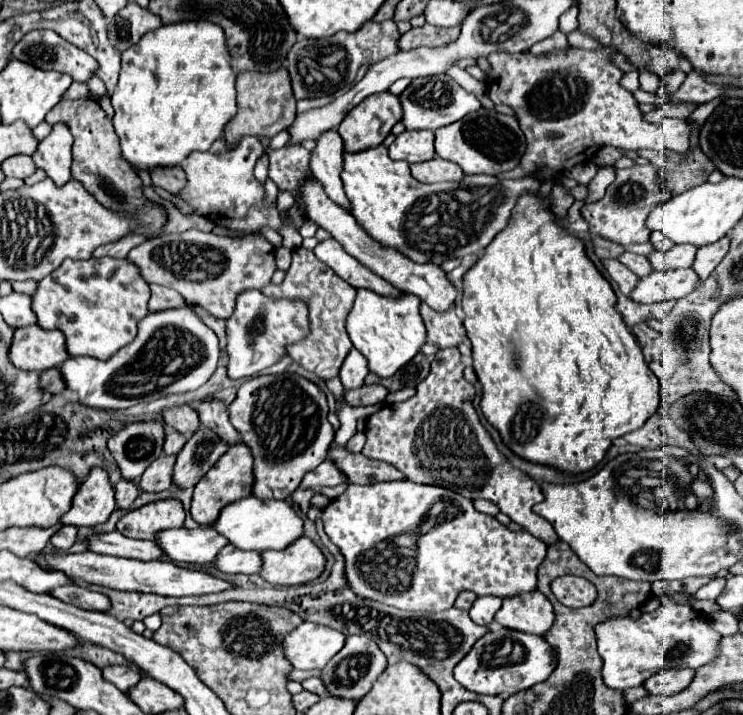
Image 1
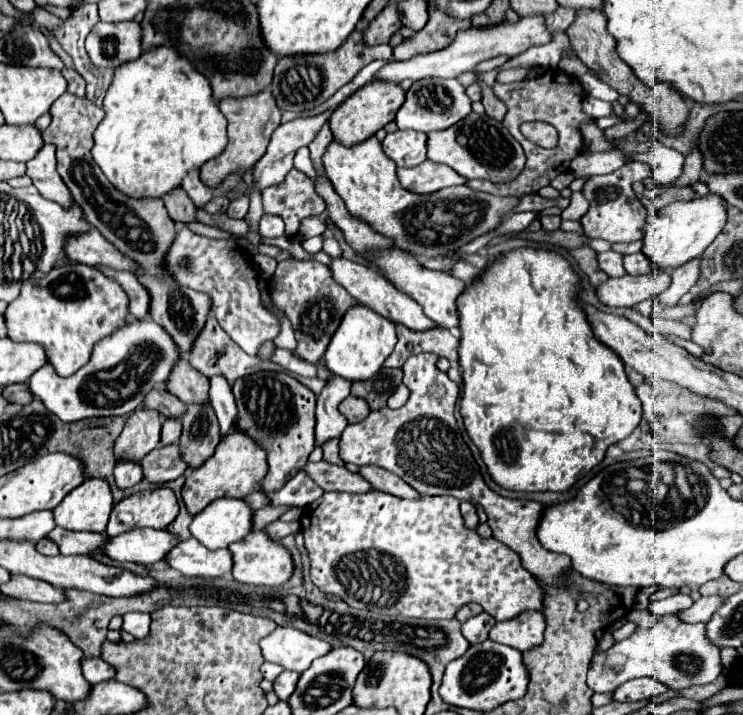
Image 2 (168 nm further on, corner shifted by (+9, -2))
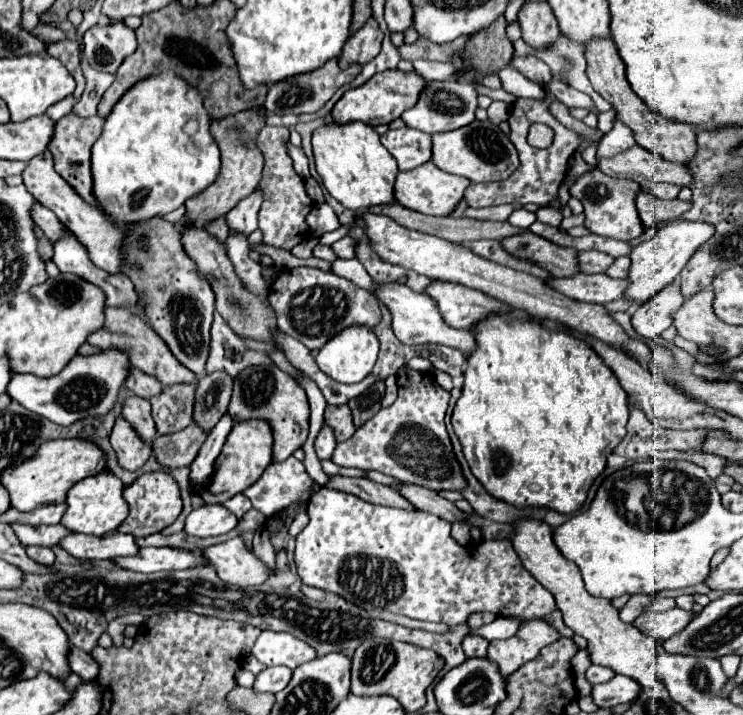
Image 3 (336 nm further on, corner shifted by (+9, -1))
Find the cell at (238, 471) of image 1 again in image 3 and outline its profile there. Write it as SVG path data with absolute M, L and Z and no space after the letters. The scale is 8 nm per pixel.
M248 420L248 422L236 422L232 432L226 438L226 444L222 448L222 454L214 462L214 474L206 486L200 486L196 490L196 496L202 498L206 504L224 504L234 494L244 492L250 488L266 470L266 466L272 462L272 430L264 420Z

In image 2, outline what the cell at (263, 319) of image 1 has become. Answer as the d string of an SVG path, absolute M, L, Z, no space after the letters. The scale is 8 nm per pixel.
M222 375L210 379L210 403L220 421L220 437L226 437L236 425L236 403L230 385Z

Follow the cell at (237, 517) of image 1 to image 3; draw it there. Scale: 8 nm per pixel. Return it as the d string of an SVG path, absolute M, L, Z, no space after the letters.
M202 504L194 508L188 518L184 532L198 538L228 534L238 524L238 518L220 504Z

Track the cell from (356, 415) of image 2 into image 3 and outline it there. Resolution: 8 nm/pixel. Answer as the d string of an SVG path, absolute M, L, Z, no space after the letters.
M348 404L326 406L324 420L334 428L338 442L348 440L348 438L354 434L354 430L356 430L356 426L354 426L354 422L352 422L352 410L350 410Z

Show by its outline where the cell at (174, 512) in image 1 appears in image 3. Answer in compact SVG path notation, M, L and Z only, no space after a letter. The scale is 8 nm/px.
M152 472L152 474L142 474L132 486L124 488L124 500L130 506L128 518L118 526L118 532L128 532L136 536L150 536L166 526L170 526L182 512L182 498L178 492L178 484L170 474L164 472Z

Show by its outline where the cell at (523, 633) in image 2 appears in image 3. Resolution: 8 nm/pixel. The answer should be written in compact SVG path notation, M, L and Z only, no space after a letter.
M546 620L522 622L514 636L490 642L488 658L500 664L500 672L504 676L510 676L524 662L534 660L544 646L556 642L558 636L558 630L552 628Z

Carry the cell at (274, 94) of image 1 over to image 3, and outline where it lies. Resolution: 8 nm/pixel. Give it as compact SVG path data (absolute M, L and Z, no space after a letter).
M254 106L254 108L242 110L242 112L236 112L236 114L230 114L226 118L218 118L212 122L210 130L222 152L222 168L220 168L218 178L212 182L212 186L202 190L198 196L186 200L186 208L188 208L186 220L192 220L204 226L208 220L228 214L240 202L240 198L248 196L258 186L262 178L264 156L260 148L256 146L256 138L258 138L258 132L266 126L266 116L260 114L260 110L262 106Z

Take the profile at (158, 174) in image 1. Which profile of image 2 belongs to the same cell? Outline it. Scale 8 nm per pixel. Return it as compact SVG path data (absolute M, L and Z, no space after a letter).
M176 189L168 195L162 197L166 209L168 209L168 215L176 221L176 223L182 223L182 225L188 225L188 223L194 223L196 221L196 205L188 199L188 195L184 193L184 189Z

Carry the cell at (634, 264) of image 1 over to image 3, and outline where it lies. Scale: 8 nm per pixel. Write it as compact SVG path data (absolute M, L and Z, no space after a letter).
M588 250L588 252L580 252L580 266L584 274L598 274L598 272L606 272L612 266L614 258L604 254L604 252L596 252L596 250Z

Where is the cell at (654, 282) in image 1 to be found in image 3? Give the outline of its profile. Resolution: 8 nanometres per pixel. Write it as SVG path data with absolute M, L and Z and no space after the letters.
M576 274L572 278L548 280L548 284L568 298L592 304L608 304L620 300L630 286L626 280L610 278L604 274Z

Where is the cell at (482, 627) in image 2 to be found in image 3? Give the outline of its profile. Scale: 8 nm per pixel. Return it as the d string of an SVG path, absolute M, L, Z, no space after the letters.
M468 634L468 636L464 636L462 648L464 648L464 654L466 654L468 658L474 658L474 656L486 656L488 640L482 638L482 636L476 636L476 634Z

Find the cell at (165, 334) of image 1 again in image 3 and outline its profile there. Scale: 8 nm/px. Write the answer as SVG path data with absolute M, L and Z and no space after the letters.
M102 350L92 356L76 356L72 362L56 376L40 378L34 374L16 374L8 384L8 394L12 400L20 402L24 408L60 424L70 426L76 420L88 416L108 414L114 404L120 402L120 394L126 388L132 362L122 350Z

